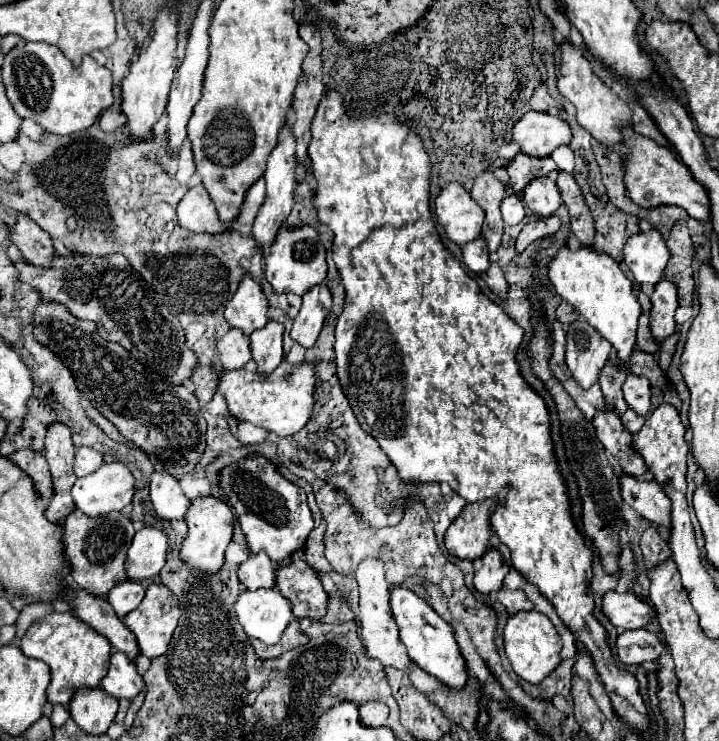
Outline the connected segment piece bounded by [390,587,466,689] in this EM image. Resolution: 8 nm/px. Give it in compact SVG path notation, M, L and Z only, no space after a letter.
M394 587L390 591L390 607L400 631L400 641L406 645L410 659L444 685L462 689L466 685L466 667L464 657L460 655L460 647L454 639L452 627L422 597L404 587Z

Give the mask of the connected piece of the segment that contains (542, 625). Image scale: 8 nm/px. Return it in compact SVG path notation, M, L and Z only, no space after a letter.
M518 611L518 613L510 615L510 619L504 627L504 651L512 663L512 669L522 679L526 679L528 683L540 683L560 665L562 639L560 639L554 623L546 615L542 615L538 611Z

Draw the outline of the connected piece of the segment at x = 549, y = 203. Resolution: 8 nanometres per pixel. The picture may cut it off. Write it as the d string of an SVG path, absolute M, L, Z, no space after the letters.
M554 177L532 179L532 183L528 183L528 187L524 189L524 201L532 213L542 217L552 215L562 205Z

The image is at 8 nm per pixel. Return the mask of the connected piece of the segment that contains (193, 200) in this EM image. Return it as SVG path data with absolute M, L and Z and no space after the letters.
M202 185L192 187L178 205L180 227L194 233L222 233L232 227L232 223L222 223L216 207Z

